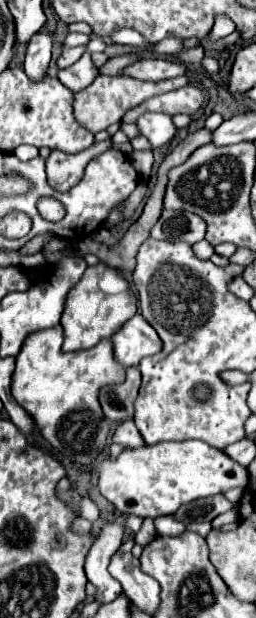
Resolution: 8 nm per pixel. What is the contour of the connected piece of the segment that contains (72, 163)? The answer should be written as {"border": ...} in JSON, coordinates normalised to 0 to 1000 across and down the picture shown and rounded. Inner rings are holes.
{"border":[[[434,227],[410,230],[371,230],[355,239],[309,246],[309,249],[238,249],[230,243],[207,243],[199,252],[176,259],[176,275],[184,275],[184,291],[191,301],[246,311],[285,304],[316,291],[316,282],[348,259],[387,252],[395,246],[426,243],[441,233]]]}

